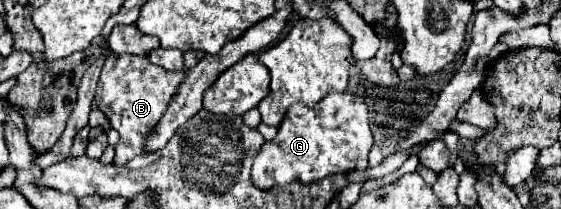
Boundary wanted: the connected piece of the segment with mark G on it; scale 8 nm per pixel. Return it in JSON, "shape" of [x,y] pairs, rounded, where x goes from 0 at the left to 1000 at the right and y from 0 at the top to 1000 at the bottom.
{"shape":[[[588,440],[560,517],[545,517],[538,488],[520,498],[513,517],[503,593],[496,603],[492,660],[485,679],[471,679],[463,727],[453,756],[449,871],[456,900],[478,919],[488,890],[506,890],[506,880],[520,880],[520,871],[553,880],[553,871],[585,852],[592,833],[613,833],[613,823],[624,823],[635,804],[652,813],[660,708],[663,708],[663,632],[660,632],[660,584],[656,584],[656,507],[652,507],[649,469],[624,450],[624,440],[613,440],[613,450]]]}

